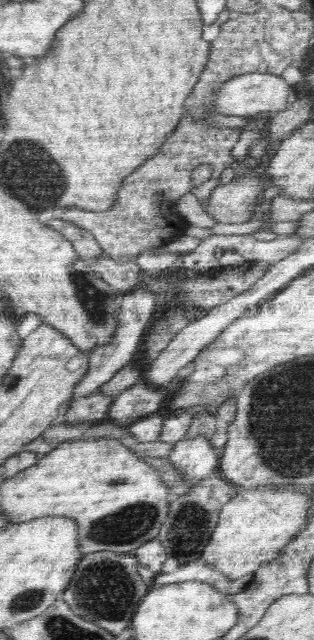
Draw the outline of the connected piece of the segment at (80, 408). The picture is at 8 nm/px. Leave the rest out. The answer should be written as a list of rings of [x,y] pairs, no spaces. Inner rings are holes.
[[[99,391],[81,398],[73,398],[69,403],[68,411],[62,414],[60,419],[66,423],[66,426],[104,421],[114,398],[115,395],[104,395]]]

